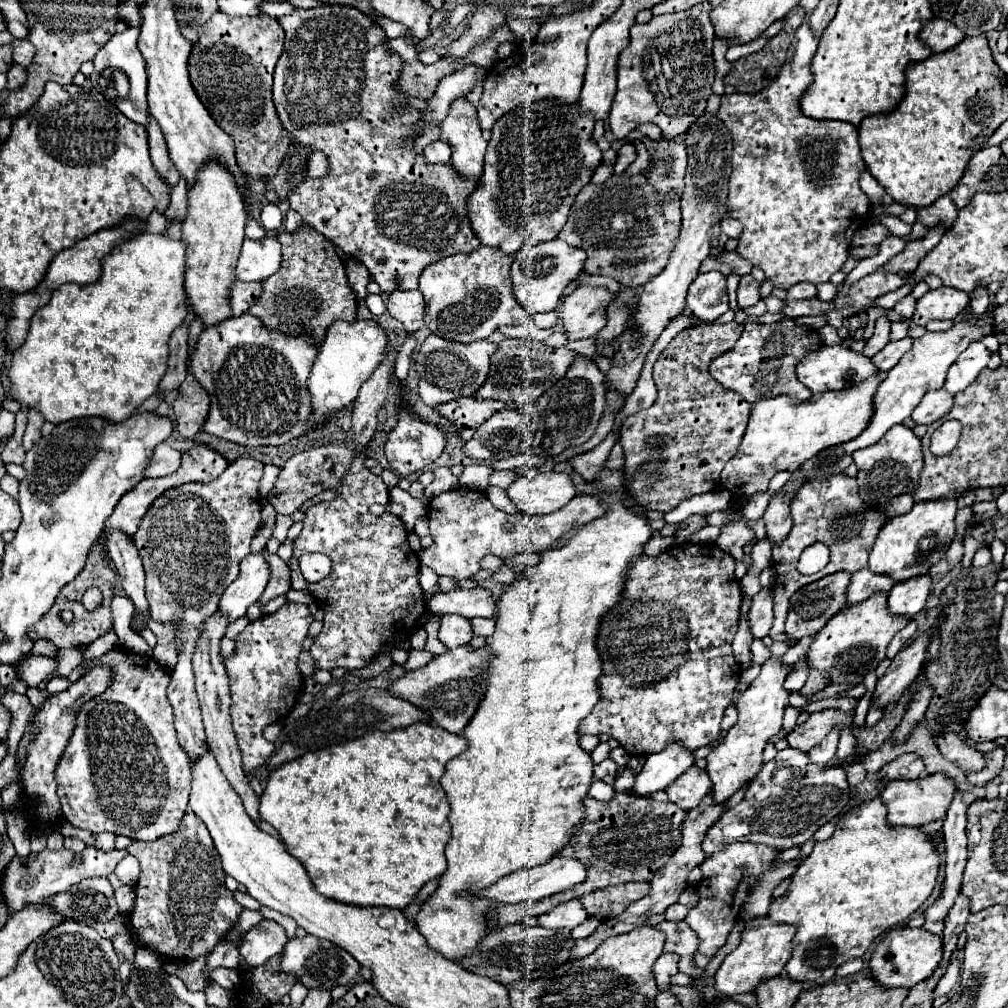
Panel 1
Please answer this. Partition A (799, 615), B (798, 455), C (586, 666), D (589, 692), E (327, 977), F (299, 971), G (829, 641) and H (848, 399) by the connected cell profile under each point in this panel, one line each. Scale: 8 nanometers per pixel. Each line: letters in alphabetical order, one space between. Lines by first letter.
A
B H
C D
E F
G

